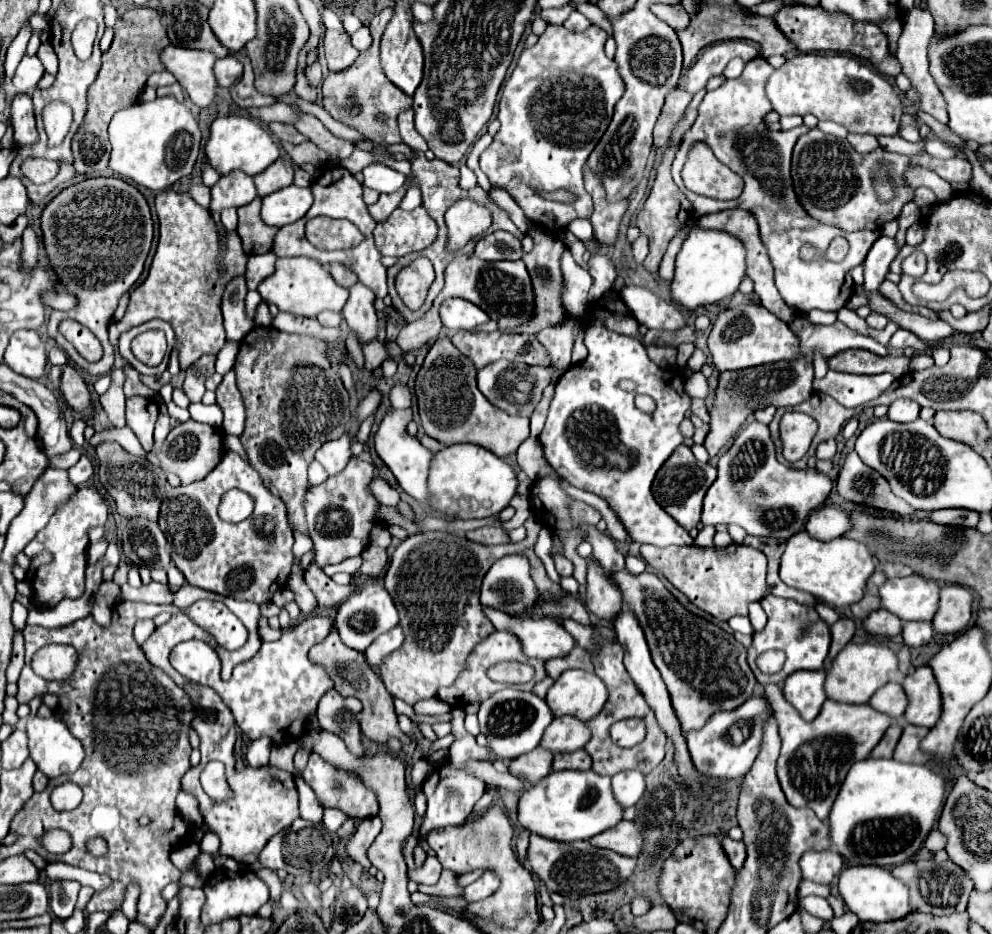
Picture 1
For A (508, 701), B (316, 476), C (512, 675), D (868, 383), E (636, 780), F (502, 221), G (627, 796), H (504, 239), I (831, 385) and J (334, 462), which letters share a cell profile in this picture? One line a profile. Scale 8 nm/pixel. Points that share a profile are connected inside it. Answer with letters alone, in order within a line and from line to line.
A
B
C
D I
E G
F
H
J

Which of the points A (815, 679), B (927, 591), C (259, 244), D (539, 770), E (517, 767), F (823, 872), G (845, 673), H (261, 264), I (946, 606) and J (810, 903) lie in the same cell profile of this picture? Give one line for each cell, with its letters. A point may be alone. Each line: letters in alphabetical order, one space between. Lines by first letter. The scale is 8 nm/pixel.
A
B
C
D E
F
G
H
I
J

